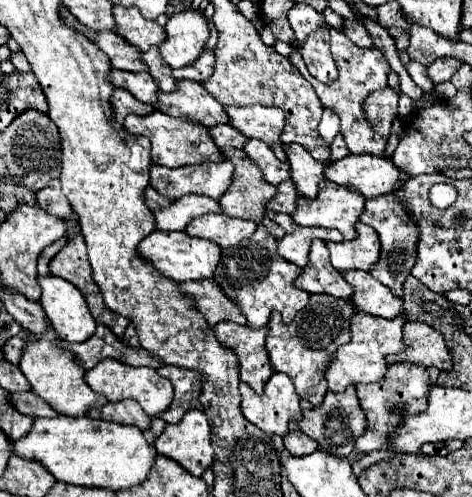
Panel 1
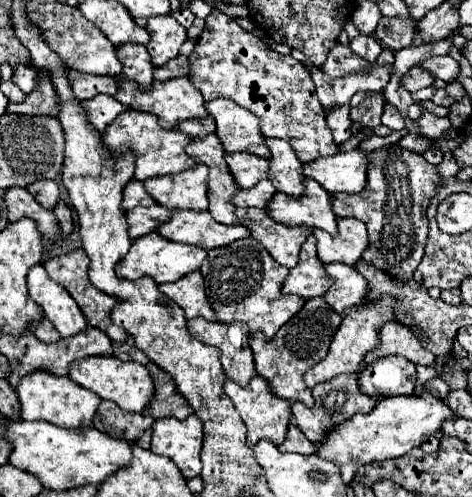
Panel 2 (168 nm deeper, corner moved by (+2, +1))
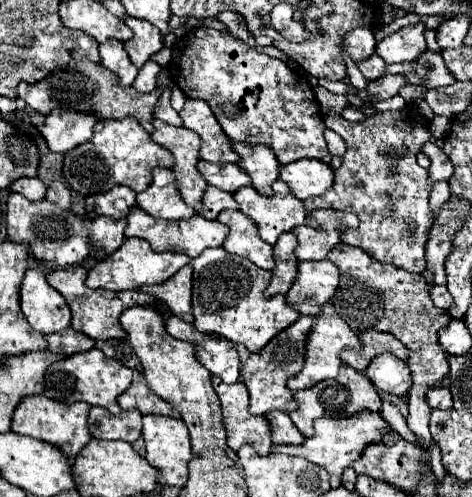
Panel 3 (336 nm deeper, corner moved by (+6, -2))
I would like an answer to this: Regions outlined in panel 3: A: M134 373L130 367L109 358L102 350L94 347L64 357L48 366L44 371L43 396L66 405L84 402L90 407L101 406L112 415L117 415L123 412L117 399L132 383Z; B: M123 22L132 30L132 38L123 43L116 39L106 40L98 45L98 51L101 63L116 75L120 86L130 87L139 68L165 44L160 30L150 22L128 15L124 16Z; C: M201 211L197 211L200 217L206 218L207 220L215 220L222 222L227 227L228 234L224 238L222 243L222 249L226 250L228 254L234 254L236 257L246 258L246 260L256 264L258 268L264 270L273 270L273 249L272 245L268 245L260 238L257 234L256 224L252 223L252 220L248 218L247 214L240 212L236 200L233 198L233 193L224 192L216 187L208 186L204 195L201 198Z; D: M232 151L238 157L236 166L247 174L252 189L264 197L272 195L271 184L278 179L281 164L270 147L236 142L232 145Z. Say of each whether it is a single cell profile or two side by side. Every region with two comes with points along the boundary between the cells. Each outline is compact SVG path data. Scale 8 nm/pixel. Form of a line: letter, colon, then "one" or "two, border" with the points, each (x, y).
A: one
B: two, border (123, 43), (128, 60), (138, 68)
C: two, border (238, 210), (222, 209), (215, 219)
D: one

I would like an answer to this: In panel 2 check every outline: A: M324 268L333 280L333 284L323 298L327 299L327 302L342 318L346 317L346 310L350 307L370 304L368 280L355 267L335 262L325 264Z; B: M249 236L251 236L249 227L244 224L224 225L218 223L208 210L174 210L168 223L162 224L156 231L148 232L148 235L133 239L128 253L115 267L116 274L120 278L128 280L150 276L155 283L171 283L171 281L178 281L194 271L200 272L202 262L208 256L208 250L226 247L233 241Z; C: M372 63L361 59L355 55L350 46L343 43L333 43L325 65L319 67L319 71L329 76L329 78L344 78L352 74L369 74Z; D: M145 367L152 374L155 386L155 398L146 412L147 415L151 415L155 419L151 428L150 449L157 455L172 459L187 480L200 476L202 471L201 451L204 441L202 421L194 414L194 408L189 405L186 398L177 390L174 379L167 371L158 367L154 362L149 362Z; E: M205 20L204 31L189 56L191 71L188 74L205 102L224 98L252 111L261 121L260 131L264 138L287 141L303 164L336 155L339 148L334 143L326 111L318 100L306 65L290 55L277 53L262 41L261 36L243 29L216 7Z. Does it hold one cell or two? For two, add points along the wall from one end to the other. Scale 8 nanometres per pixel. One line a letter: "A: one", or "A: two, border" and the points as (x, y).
A: one
B: two, border (158, 230), (157, 232), (161, 236), (165, 236), (170, 240), (197, 244), (207, 250)
C: one
D: two, border (193, 414), (190, 413), (183, 419), (168, 416), (155, 420)
E: one

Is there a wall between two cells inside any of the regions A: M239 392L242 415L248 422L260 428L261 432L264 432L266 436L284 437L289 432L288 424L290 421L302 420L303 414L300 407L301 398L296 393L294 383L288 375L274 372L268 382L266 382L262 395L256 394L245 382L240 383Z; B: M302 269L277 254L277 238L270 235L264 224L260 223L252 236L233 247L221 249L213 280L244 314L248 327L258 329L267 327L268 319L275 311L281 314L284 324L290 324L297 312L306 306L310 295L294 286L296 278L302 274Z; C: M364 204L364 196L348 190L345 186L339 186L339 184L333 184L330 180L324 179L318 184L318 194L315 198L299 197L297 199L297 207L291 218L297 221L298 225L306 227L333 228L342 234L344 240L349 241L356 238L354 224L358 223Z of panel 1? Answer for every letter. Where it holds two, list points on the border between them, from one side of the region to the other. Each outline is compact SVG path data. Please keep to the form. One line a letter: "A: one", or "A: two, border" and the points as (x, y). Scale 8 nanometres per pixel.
A: one
B: one
C: one

